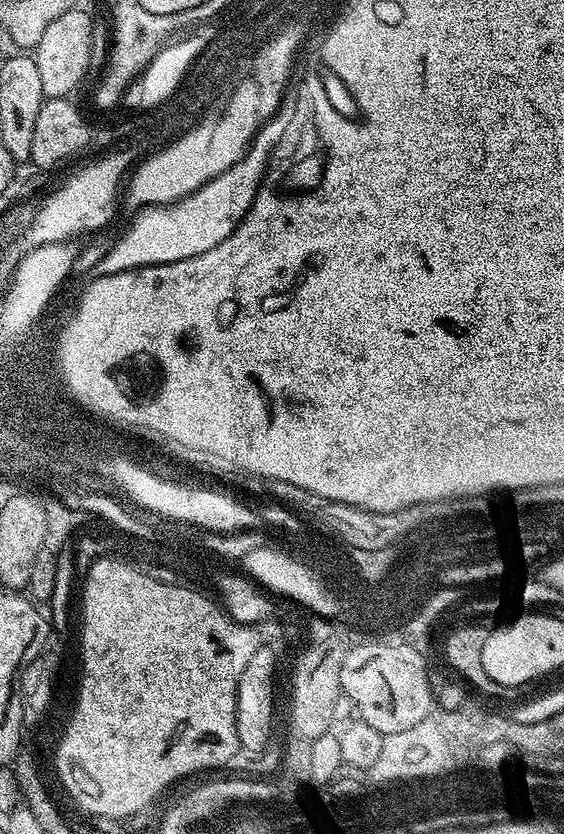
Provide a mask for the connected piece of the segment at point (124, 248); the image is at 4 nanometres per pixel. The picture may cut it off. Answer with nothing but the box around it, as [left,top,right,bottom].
[99,133,276,274]

